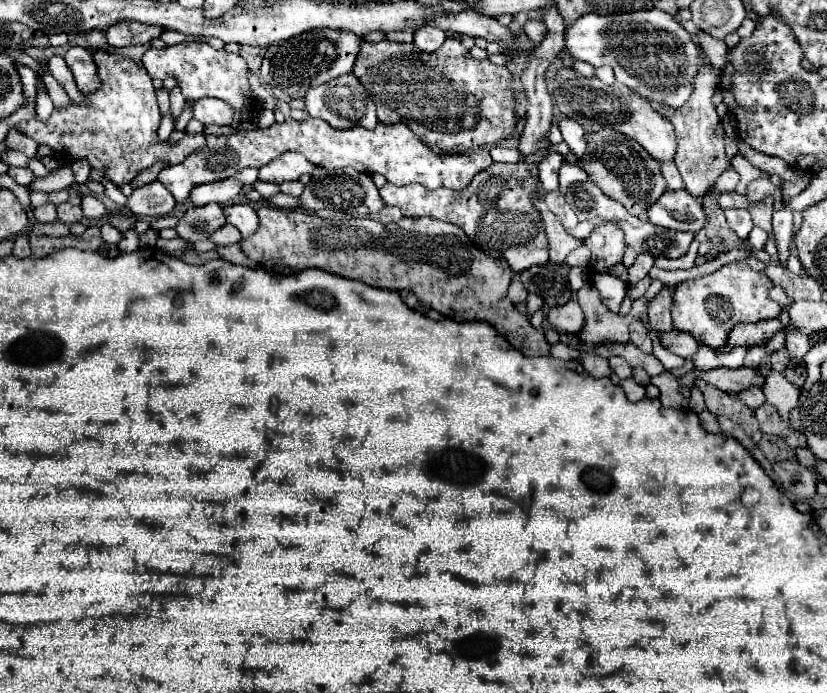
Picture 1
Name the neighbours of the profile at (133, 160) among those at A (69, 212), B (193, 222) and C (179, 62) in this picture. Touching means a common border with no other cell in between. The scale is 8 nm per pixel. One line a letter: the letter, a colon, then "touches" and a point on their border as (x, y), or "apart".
A: apart
B: apart
C: touches (147, 72)

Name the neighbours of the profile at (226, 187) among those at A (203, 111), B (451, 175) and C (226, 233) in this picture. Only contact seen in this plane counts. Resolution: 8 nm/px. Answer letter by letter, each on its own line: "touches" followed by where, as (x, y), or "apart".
A: apart
B: touches (220, 179)
C: apart

